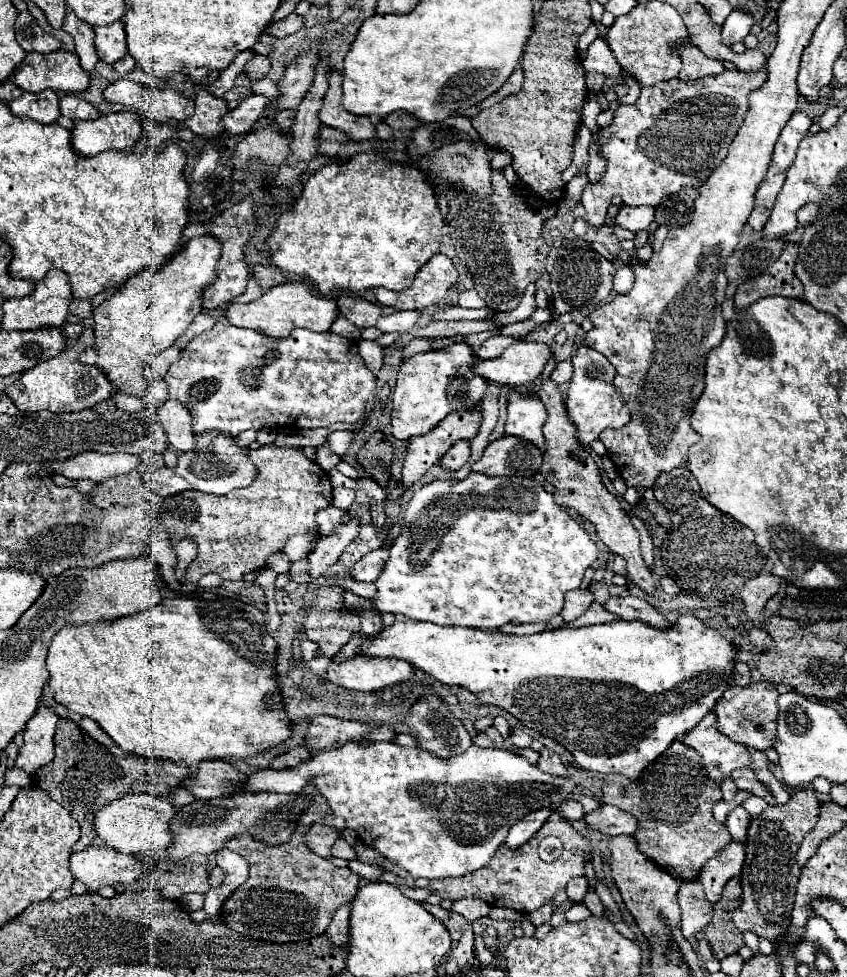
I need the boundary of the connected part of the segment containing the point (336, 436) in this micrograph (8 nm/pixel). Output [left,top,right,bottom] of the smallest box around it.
[327,432,353,456]

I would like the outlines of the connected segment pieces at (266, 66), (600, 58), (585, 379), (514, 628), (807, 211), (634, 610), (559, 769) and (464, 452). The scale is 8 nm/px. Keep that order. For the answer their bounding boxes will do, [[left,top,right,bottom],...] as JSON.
[[245,56,271,80],[583,40,623,82],[565,346,629,446],[499,624,547,636],[797,204,819,226],[603,596,667,628],[537,748,567,776],[439,440,471,470]]

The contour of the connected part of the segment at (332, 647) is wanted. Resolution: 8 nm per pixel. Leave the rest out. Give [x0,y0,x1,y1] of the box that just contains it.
[307,628,353,656]

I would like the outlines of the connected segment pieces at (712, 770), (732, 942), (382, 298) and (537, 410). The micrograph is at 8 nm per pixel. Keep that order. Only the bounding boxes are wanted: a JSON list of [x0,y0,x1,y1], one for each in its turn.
[[683,712,751,784],[703,876,743,960],[375,254,457,310],[505,390,547,450]]

